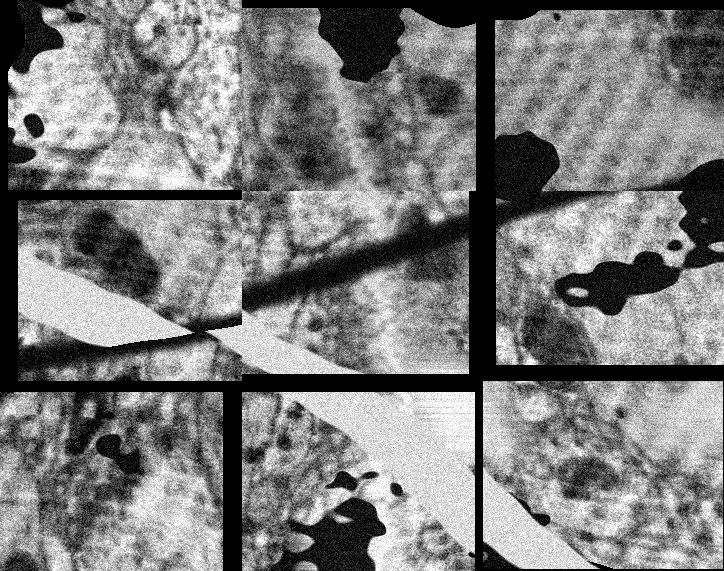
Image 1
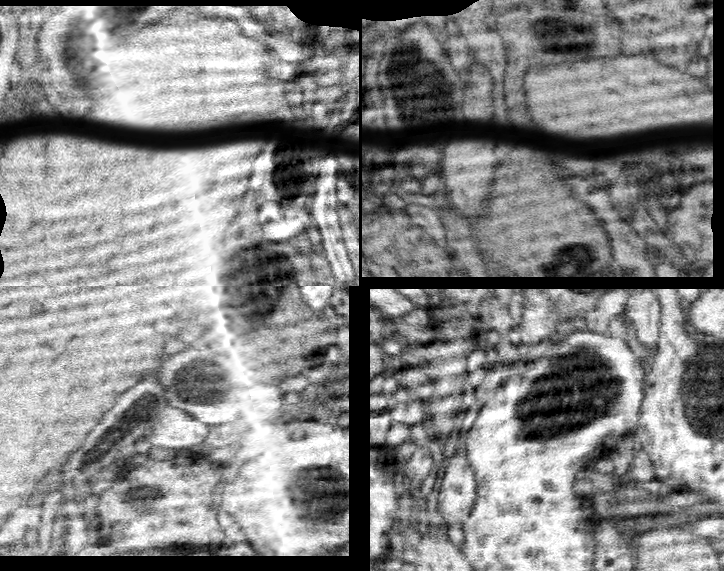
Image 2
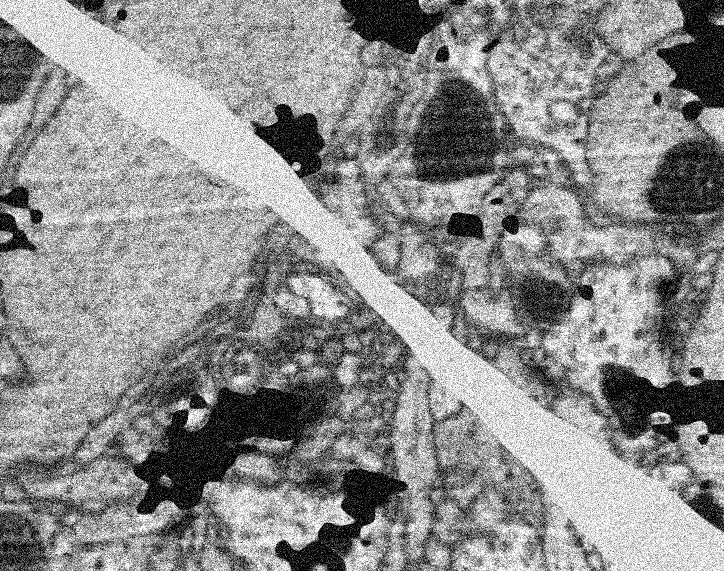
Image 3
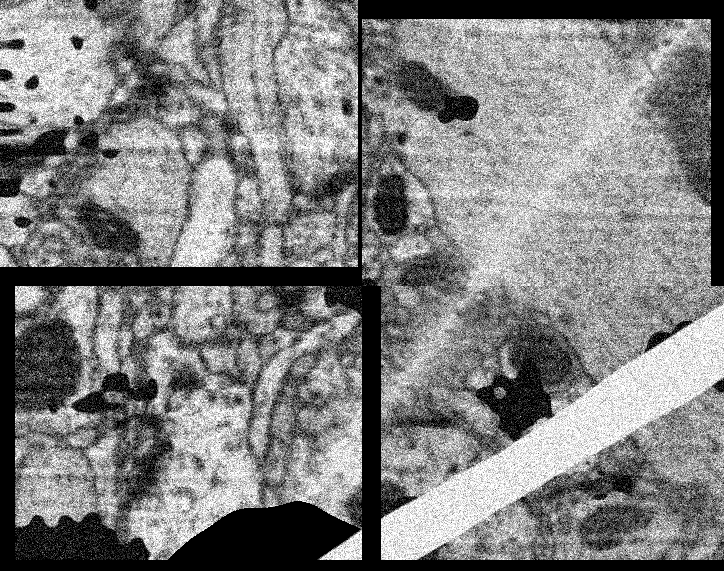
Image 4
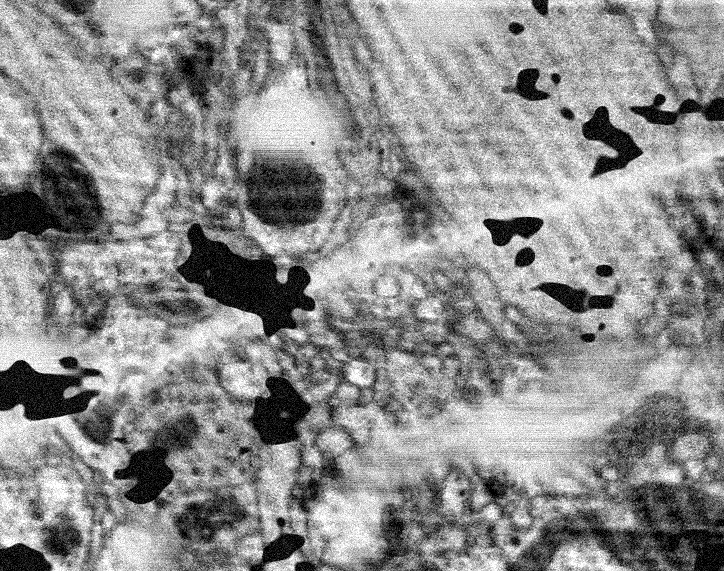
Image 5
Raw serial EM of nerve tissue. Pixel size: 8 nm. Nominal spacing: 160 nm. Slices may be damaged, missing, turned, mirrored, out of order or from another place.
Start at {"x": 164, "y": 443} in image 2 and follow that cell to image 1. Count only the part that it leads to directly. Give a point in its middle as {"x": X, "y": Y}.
{"x": 532, "y": 406}

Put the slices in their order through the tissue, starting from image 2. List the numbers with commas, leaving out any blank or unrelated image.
2, 4, 1, 3, 5

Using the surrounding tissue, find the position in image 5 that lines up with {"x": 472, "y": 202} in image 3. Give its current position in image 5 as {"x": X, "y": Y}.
{"x": 276, "y": 240}

